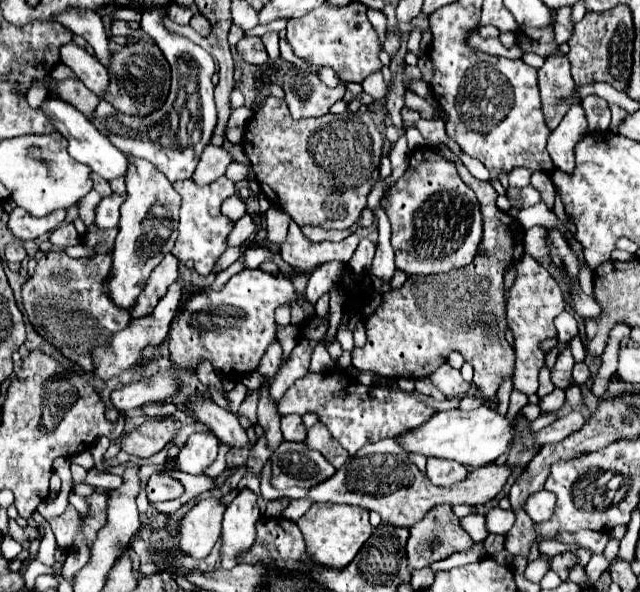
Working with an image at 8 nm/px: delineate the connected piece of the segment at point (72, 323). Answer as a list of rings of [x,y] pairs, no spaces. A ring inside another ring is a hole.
[[[56,249],[40,257],[32,277],[22,287],[24,309],[36,333],[82,369],[92,369],[90,357],[86,357],[86,353],[90,353],[90,349],[98,345],[102,337],[110,337],[110,333],[124,329],[126,317],[130,317],[128,313],[122,313],[122,309],[118,309],[104,293],[104,281],[110,271],[110,265],[110,255],[72,259],[62,249]],[[56,269],[68,269],[70,281],[64,285],[54,281]]]

